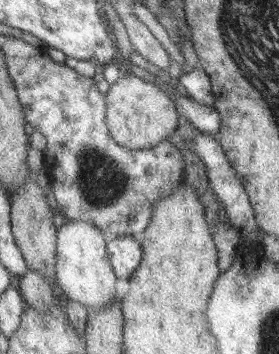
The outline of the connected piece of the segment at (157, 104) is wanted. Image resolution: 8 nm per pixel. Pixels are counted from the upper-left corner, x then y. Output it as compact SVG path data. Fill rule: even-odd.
M133 74L121 75L117 82L110 84L108 97L108 129L112 139L128 150L146 150L168 140L177 129L177 110L173 99L153 84Z

